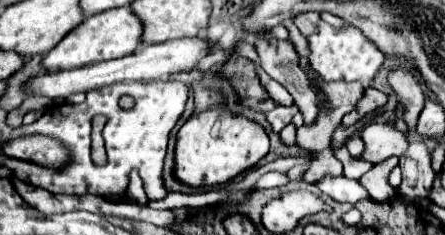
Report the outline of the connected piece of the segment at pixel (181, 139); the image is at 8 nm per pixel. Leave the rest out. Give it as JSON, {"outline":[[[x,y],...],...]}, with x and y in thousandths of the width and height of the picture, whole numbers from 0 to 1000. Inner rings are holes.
{"outline":[[[501,447],[461,481],[438,481],[398,566],[393,609],[393,762],[420,796],[488,796],[524,770],[555,719],[573,711],[604,643],[596,549],[551,498],[524,498]]]}

